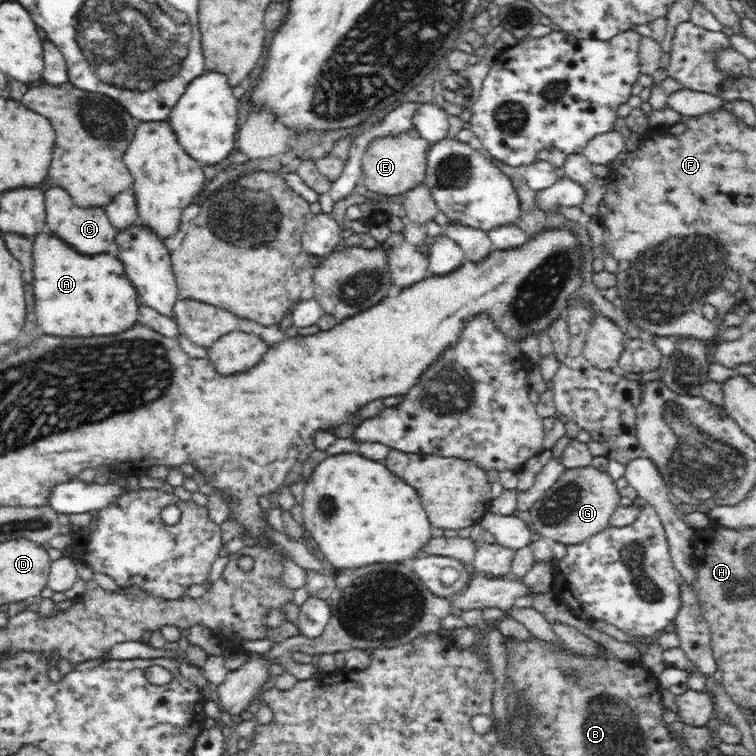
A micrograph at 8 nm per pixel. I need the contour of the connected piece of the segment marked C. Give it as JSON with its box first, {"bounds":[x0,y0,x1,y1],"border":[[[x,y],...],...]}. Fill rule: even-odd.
{"bounds":[46,185,117,254],"border":[[[54,185],[46,190],[47,225],[52,232],[63,236],[82,254],[106,253],[117,236],[117,229],[112,225],[106,209],[102,205],[80,205],[66,187]]]}

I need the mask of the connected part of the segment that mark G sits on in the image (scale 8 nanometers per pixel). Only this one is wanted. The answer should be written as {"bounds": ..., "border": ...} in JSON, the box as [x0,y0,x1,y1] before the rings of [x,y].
{"bounds":[530,467,621,545],"border":[[[595,467],[566,469],[560,482],[545,492],[542,499],[530,507],[530,520],[536,534],[542,539],[565,545],[578,545],[588,541],[609,527],[611,514],[619,507],[621,496],[608,473]]]}

